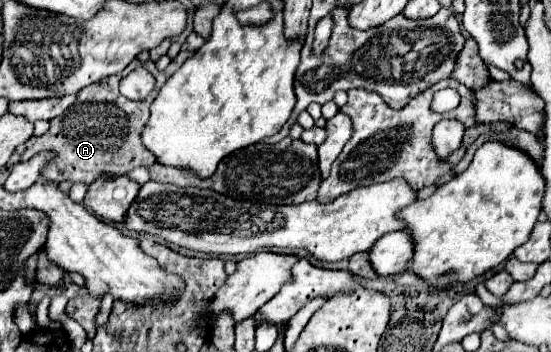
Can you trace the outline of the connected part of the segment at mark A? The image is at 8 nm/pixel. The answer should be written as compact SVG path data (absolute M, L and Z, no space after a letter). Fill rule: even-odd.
M181 50L171 64L167 66L167 70L157 70L155 66L149 66L151 74L157 80L157 88L149 94L147 100L143 102L133 102L129 98L125 98L119 92L119 80L129 74L133 68L137 68L141 62L135 60L131 62L121 74L113 74L111 78L103 78L91 86L85 86L79 92L79 98L75 102L75 106L71 106L63 116L53 118L51 120L51 128L43 134L43 136L31 136L25 142L25 152L21 156L23 162L27 162L31 156L39 154L41 150L53 150L57 154L57 162L63 164L63 178L47 178L53 182L71 182L71 184L91 184L97 176L107 174L107 176L119 176L119 174L127 174L137 166L151 166L155 164L155 156L143 146L141 142L141 130L147 124L149 118L149 106L155 100L159 88L167 82L167 78L173 74L173 66L175 70L191 56L193 52ZM93 102L93 122L91 122L91 110L89 104Z

